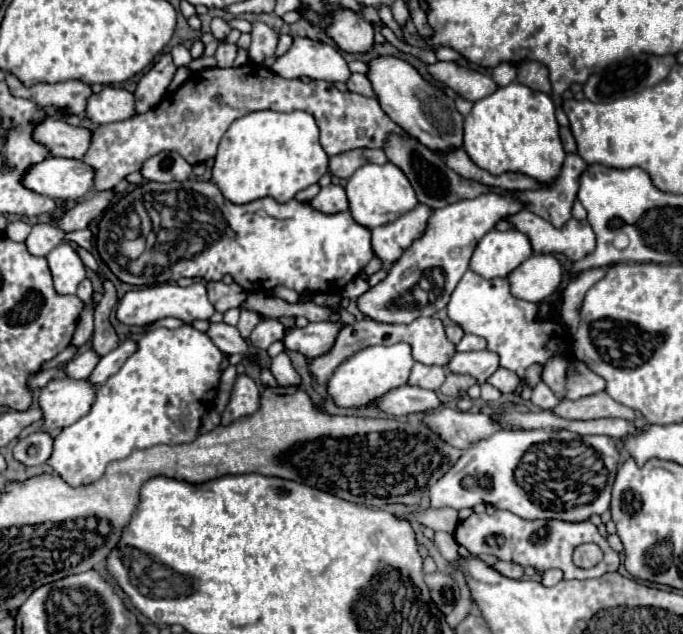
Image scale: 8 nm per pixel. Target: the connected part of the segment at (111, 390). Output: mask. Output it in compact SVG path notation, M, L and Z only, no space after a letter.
M183 324L177 330L157 328L147 332L137 342L137 350L127 358L121 370L97 388L91 410L75 424L59 430L59 434L53 438L53 452L47 458L47 466L63 482L79 488L99 480L111 462L123 460L131 456L131 452L135 450L151 448L155 444L193 442L199 436L201 420L209 404L217 396L217 388L221 380L221 362L223 362L223 352L213 344L213 340L189 324Z

